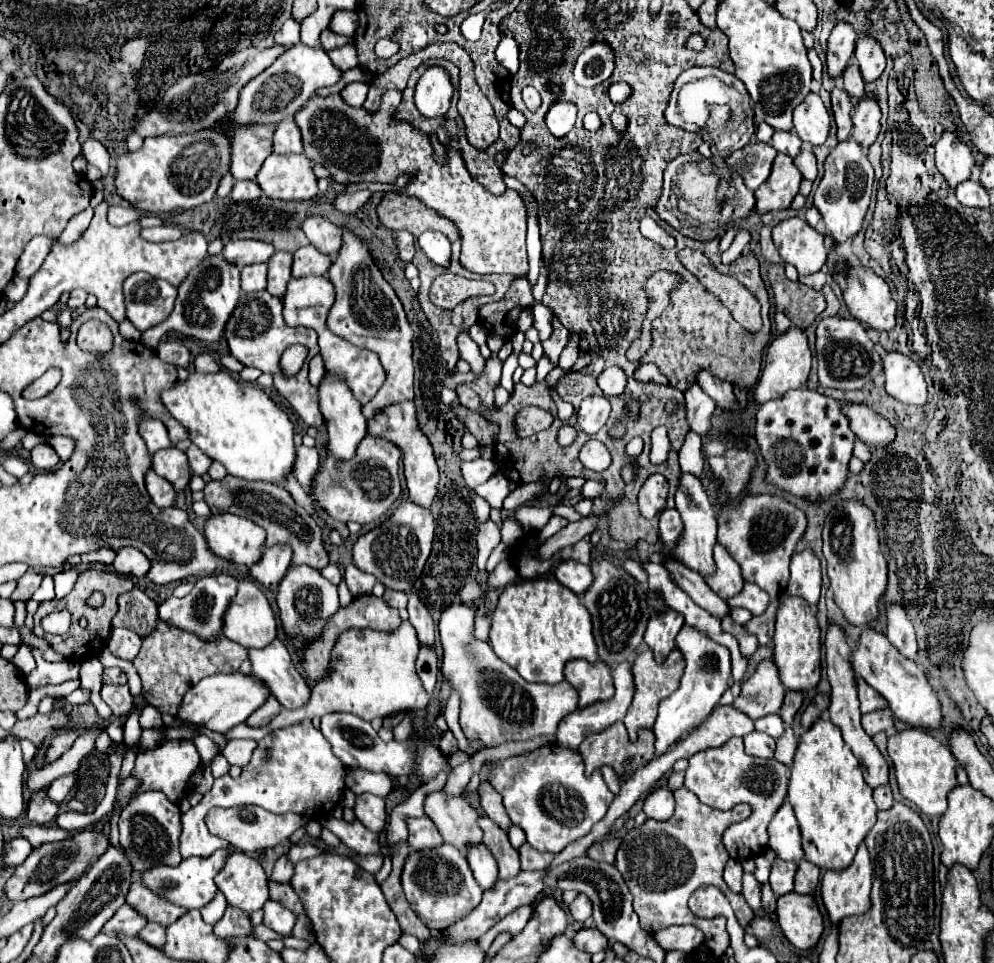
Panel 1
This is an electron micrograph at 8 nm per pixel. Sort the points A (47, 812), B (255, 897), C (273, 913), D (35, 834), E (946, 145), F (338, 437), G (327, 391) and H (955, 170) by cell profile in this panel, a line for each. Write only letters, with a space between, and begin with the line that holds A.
A
B
C
D
E H
F G

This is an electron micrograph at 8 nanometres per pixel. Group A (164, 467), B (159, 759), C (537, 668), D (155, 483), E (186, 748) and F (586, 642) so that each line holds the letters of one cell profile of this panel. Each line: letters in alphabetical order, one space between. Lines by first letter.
A
B E
C F
D

